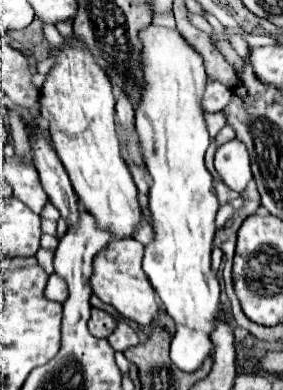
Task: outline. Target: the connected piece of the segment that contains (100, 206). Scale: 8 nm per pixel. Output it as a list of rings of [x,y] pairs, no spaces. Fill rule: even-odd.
[[[80,38],[72,42],[64,42],[60,46],[50,46],[50,56],[54,58],[54,66],[48,72],[46,82],[40,88],[40,114],[48,122],[48,132],[52,138],[52,146],[62,160],[70,182],[74,186],[76,196],[84,204],[84,208],[96,218],[100,228],[106,228],[112,232],[114,238],[126,238],[134,236],[134,230],[140,222],[140,206],[138,206],[138,190],[136,184],[130,176],[128,164],[122,158],[122,148],[120,148],[120,138],[116,134],[116,120],[114,120],[114,94],[112,94],[112,84],[108,74],[96,64],[94,56],[82,44]]]

